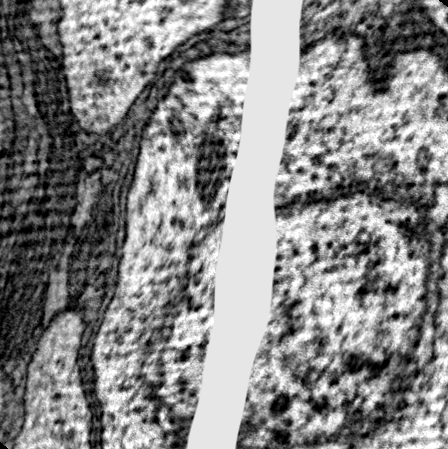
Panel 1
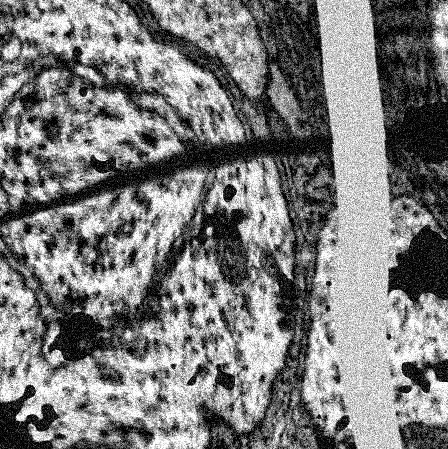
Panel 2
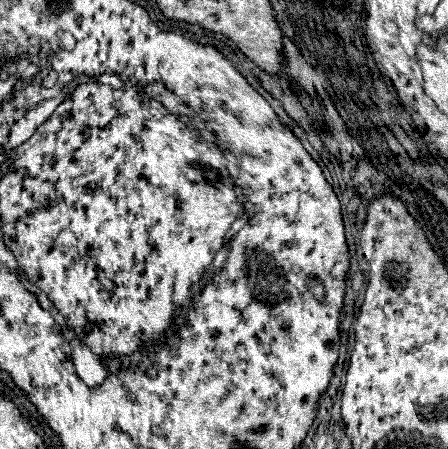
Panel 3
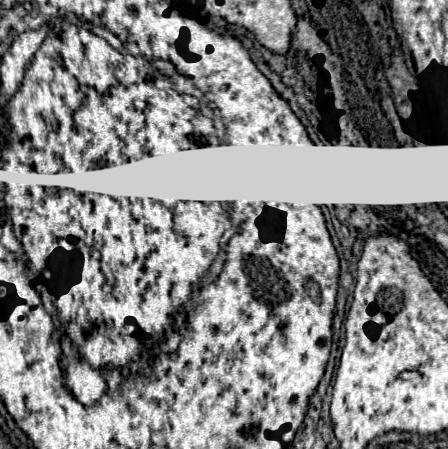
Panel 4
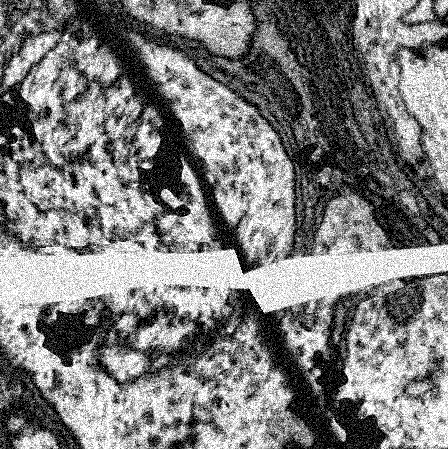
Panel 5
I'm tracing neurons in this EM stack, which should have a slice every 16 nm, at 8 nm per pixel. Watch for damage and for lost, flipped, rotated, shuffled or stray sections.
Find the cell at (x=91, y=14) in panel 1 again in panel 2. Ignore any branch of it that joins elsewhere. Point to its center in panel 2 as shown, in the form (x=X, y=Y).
(x=429, y=344)

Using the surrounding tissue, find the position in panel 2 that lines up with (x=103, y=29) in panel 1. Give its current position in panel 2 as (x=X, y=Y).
(x=435, y=309)

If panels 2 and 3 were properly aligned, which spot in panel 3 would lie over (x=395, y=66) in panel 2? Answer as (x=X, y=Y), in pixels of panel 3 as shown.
(x=336, y=40)

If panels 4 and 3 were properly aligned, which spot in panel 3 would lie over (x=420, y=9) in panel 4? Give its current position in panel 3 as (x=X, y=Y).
(x=395, y=43)

